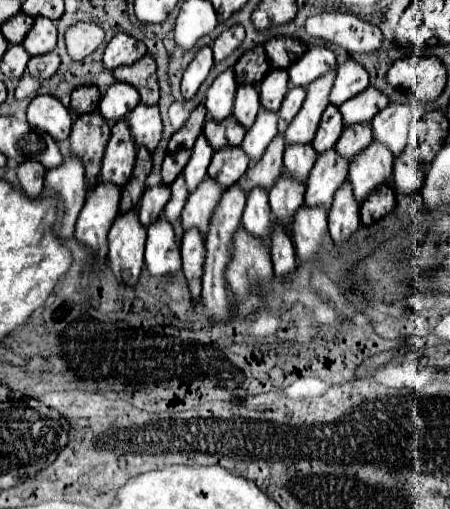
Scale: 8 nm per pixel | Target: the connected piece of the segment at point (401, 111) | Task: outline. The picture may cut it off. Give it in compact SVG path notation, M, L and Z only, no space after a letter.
M389 104L371 120L373 140L385 144L389 152L397 158L407 144L409 122L411 122L409 104Z

